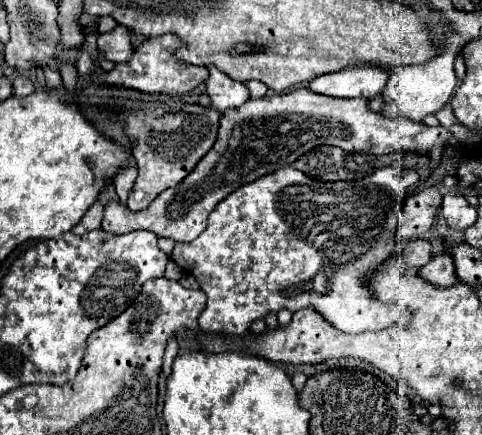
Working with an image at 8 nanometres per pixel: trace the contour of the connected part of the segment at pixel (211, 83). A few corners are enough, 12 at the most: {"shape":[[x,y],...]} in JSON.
{"shape":[[208,66],[204,82],[212,108],[226,112],[248,100],[242,82]]}

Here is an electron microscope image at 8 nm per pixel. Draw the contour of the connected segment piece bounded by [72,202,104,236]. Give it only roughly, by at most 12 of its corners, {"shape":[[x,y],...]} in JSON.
{"shape":[[100,202],[86,210],[86,216],[72,228],[72,234],[82,236],[100,228]]}

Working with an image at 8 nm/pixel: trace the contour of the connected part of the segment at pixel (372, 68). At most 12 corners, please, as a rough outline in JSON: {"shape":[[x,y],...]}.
{"shape":[[358,64],[318,76],[312,92],[334,98],[372,100],[384,90],[390,70]]}

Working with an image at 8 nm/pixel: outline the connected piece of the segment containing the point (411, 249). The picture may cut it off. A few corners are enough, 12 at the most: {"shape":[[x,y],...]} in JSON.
{"shape":[[412,240],[404,248],[410,268],[422,268],[430,260],[428,240]]}

